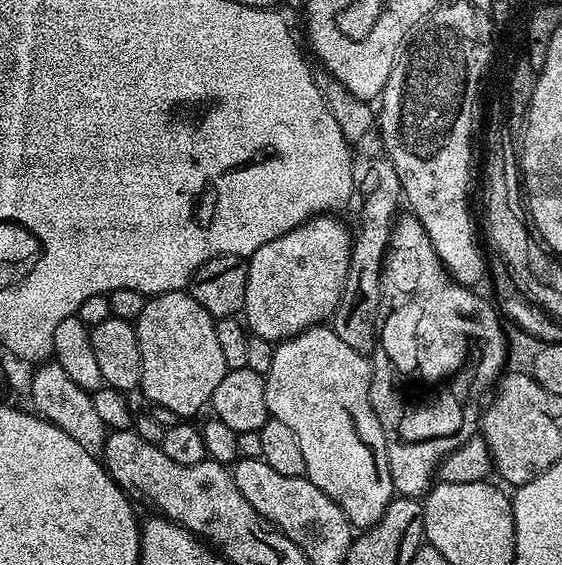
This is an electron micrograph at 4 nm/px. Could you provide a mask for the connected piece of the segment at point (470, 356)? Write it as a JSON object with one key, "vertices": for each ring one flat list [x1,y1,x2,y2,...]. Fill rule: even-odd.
{"vertices":[[404,214,393,222,388,251,384,254,380,321,376,347,370,356,374,370,368,396,386,437,393,492,397,496,420,497,433,486,441,461,477,434,482,407,476,404,476,398,488,386,489,390,505,370,508,339,504,336,505,324,497,308,476,295,480,293,473,288,462,286,448,274,423,225,415,215],[464,359,468,362,468,375,456,375]]}

